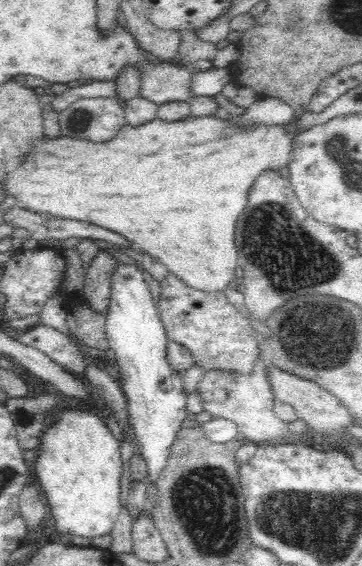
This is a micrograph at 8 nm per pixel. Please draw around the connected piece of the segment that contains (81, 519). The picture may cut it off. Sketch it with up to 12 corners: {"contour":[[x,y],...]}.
{"contour":[[66,408],[42,434],[36,476],[58,532],[110,534],[120,442]]}

